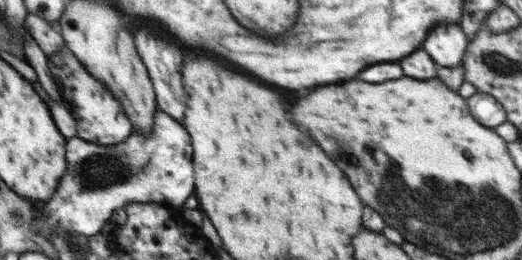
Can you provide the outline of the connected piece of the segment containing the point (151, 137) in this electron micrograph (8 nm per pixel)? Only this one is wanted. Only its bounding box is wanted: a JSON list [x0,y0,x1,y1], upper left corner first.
[31,108,194,238]

